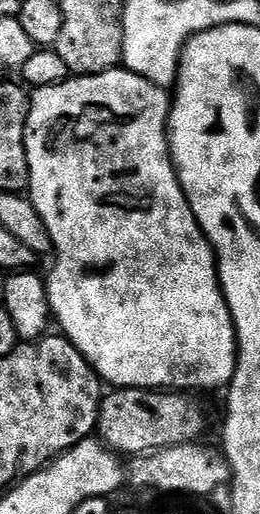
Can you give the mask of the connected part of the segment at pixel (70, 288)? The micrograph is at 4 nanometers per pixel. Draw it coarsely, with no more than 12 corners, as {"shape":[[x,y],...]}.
{"shape":[[126,68],[30,95],[47,299],[108,387],[226,387],[239,341]]}

